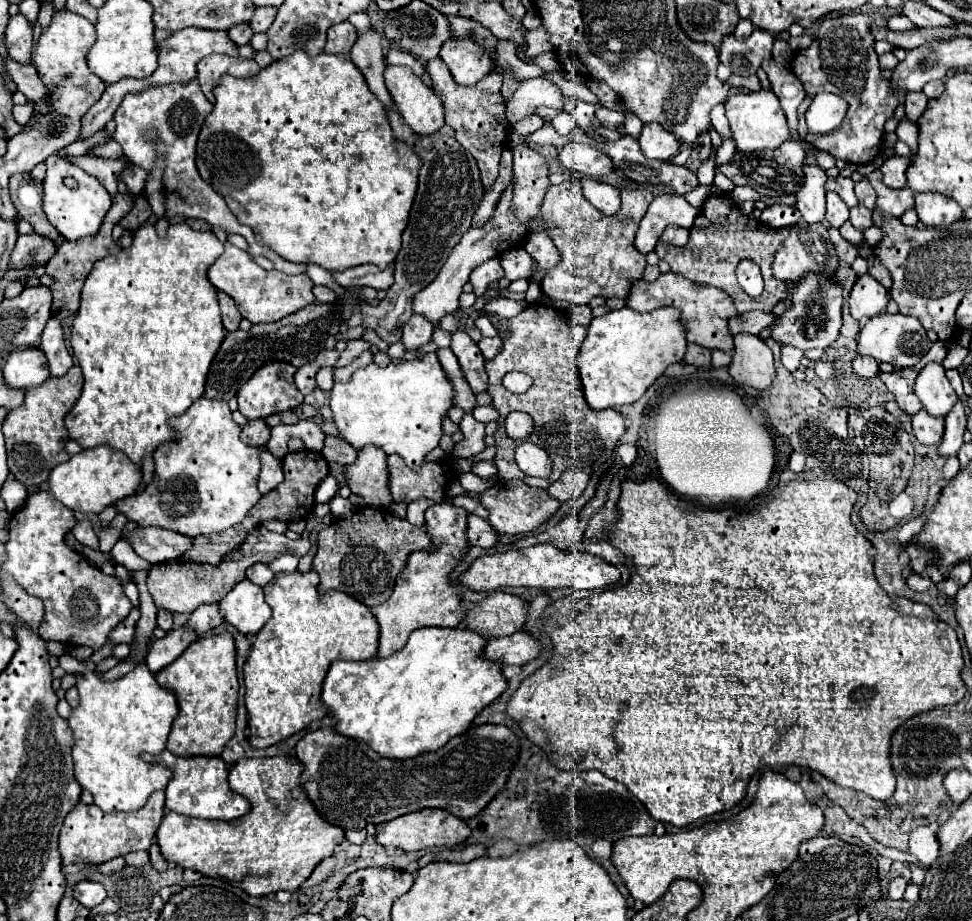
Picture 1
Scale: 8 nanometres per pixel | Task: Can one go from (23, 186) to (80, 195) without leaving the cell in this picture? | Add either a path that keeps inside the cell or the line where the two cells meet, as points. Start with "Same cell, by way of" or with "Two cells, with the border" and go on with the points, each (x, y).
Two cells, with the border (42, 182), (44, 186), (43, 210), (47, 215), (48, 221), (59, 231), (59, 234), (61, 234), (61, 240)

